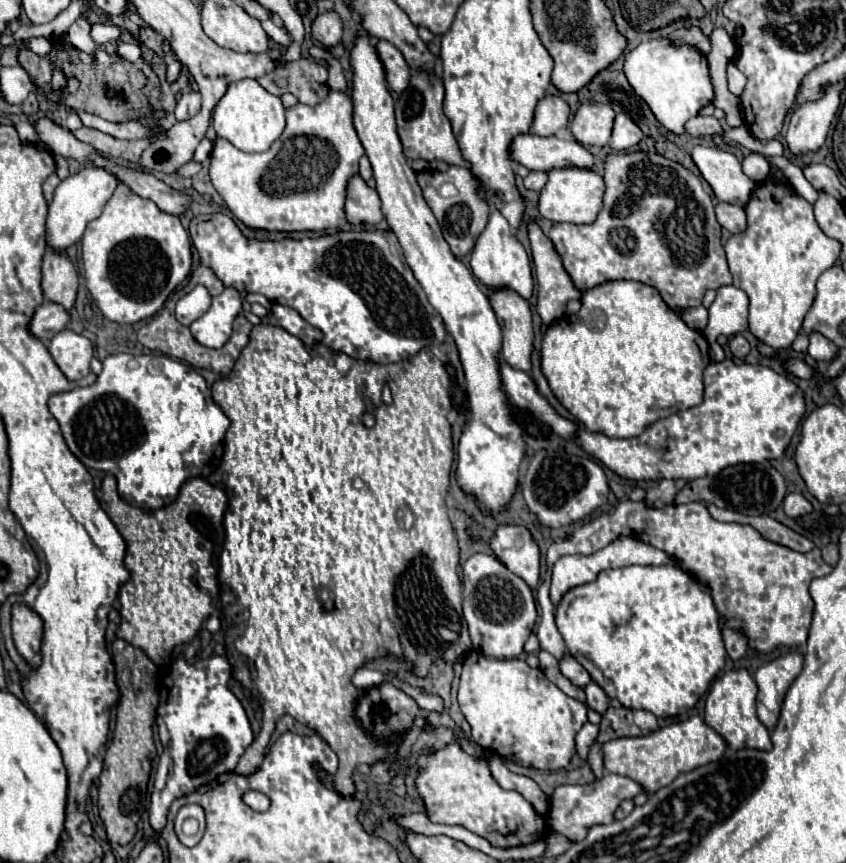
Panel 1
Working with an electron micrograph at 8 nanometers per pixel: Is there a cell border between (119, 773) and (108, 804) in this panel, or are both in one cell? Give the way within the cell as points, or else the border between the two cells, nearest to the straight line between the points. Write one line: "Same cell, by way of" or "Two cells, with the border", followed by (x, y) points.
Same cell, by way of (116, 793)

